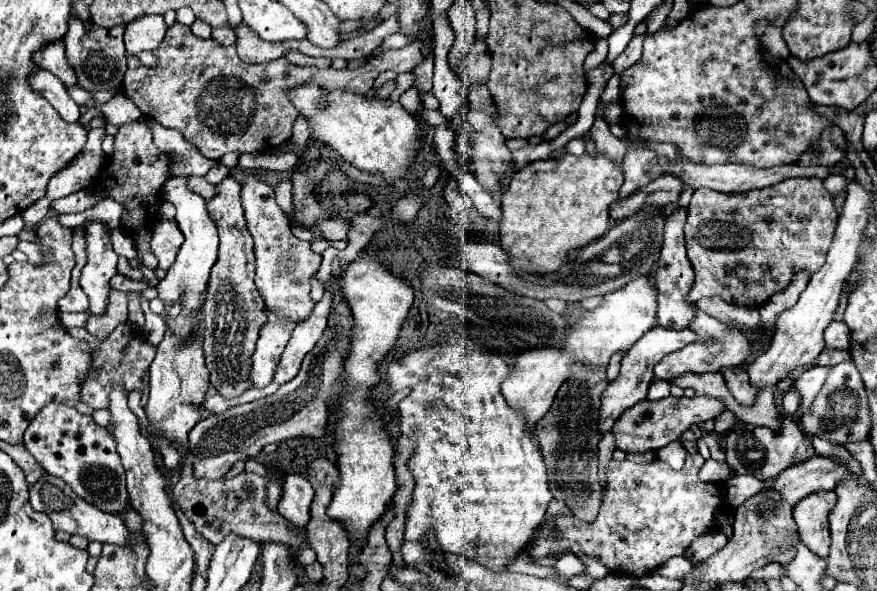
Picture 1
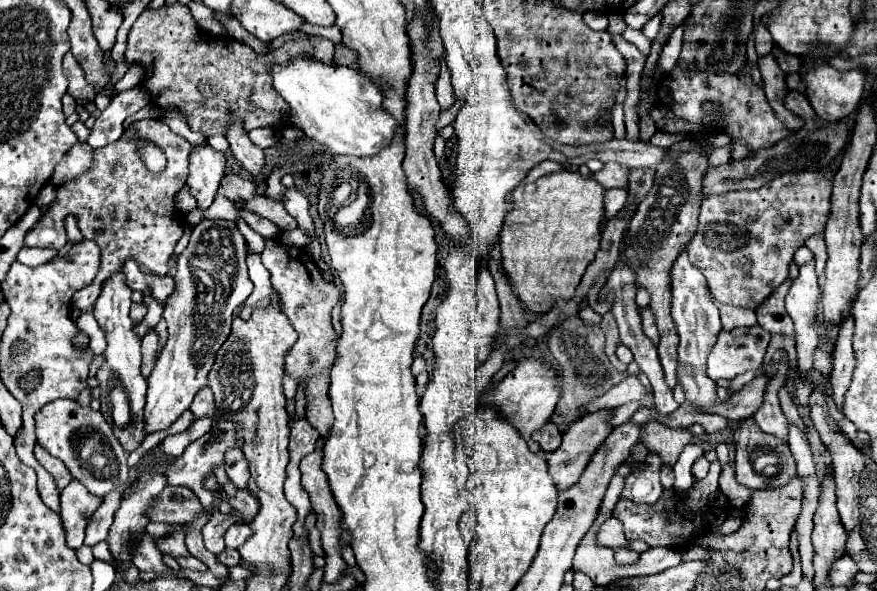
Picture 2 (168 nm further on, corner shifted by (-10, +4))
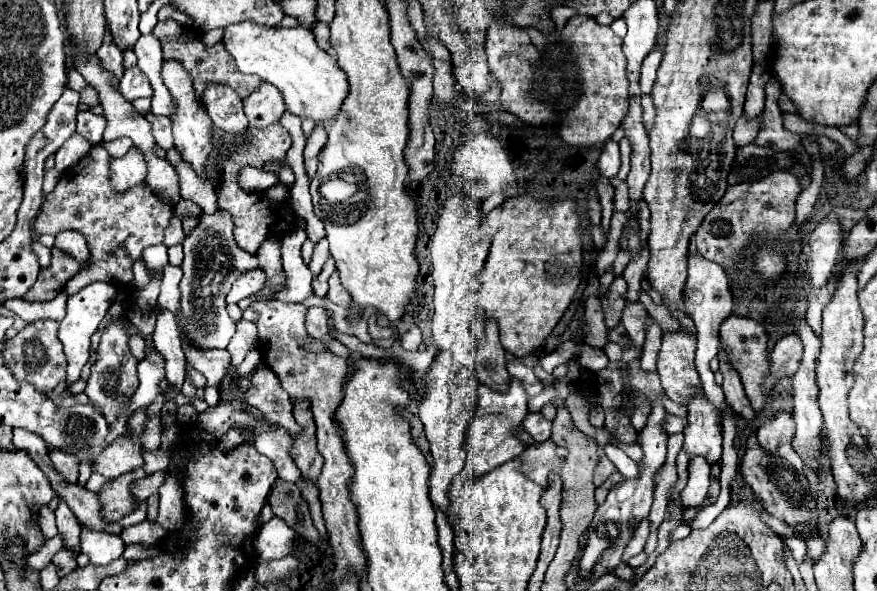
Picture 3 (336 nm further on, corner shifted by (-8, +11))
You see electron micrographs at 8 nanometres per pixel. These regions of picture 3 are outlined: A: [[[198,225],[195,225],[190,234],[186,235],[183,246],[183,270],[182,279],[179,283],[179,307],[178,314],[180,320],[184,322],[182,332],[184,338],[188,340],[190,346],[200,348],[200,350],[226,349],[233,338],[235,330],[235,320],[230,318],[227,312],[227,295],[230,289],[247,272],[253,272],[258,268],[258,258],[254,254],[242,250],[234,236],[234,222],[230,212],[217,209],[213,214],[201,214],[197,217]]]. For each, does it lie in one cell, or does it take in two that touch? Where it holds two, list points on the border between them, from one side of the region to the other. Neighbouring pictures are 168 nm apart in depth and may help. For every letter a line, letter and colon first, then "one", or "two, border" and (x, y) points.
A: one

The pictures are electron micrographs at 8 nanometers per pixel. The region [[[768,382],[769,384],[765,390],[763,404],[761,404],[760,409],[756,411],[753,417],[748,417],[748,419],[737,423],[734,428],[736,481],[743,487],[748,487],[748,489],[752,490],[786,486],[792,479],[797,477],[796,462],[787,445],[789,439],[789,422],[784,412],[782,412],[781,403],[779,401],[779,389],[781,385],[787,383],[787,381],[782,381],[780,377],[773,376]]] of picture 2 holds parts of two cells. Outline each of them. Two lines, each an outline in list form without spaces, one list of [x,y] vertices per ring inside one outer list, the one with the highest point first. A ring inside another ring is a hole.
[[[773,376],[768,382],[769,384],[763,397],[763,404],[756,411],[753,419],[764,433],[777,437],[784,444],[787,444],[789,439],[789,422],[784,412],[782,412],[779,401],[779,389],[787,381],[782,381],[780,377]]]
[[[753,417],[737,423],[734,428],[736,447],[736,481],[748,489],[759,490],[786,486],[797,477],[797,466],[789,446],[777,437],[767,435],[757,426]]]

